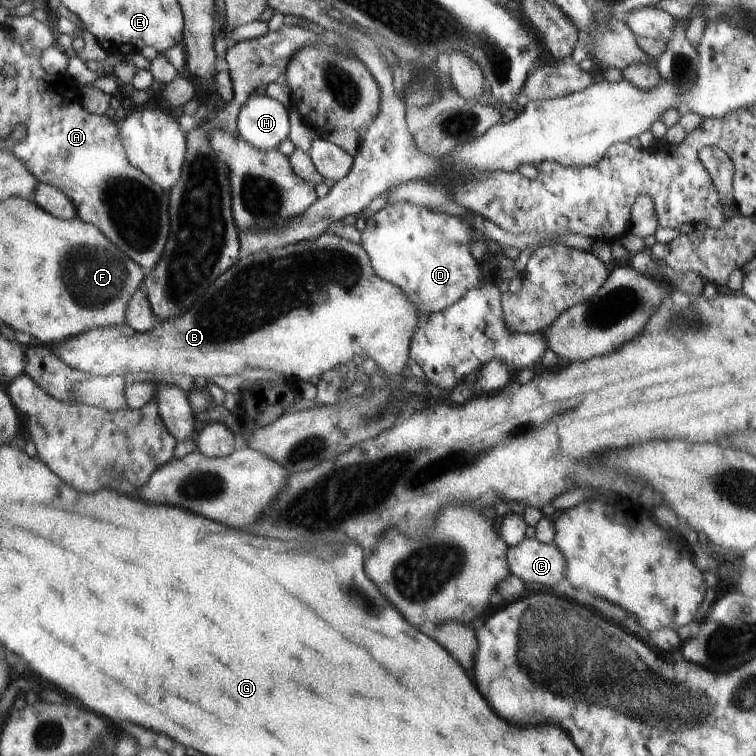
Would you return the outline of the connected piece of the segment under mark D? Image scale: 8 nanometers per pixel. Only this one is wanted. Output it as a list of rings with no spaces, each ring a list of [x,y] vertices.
[[[392,202],[366,218],[360,244],[368,252],[372,269],[382,280],[398,286],[420,317],[446,310],[468,290],[484,284],[482,265],[470,254],[474,228],[458,216],[433,212],[408,202]]]

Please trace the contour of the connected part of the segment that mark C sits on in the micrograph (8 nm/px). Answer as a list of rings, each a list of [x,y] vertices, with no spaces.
[[[524,538],[518,546],[508,547],[506,562],[510,568],[510,575],[522,578],[527,586],[532,588],[542,588],[552,591],[553,586],[566,576],[566,558],[558,546],[552,544],[542,544],[538,540]]]

